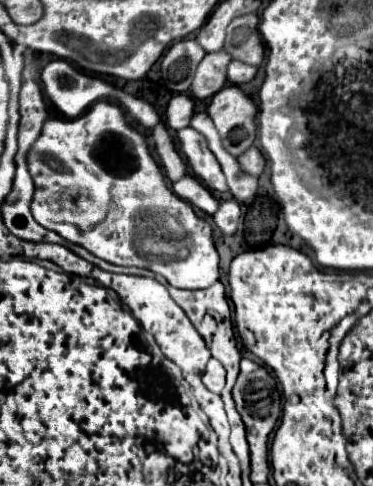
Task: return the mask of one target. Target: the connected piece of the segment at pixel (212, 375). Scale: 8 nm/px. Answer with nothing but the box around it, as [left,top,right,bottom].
[201,359,225,393]

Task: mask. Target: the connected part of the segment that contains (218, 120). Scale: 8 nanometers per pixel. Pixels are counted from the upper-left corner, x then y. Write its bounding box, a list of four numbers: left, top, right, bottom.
[207,85,257,157]

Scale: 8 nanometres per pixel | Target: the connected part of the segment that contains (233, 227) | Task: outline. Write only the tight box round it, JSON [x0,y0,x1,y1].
[213,199,241,235]

